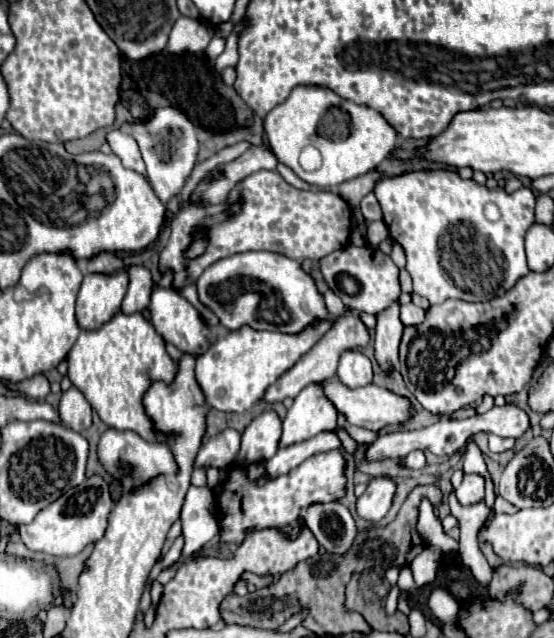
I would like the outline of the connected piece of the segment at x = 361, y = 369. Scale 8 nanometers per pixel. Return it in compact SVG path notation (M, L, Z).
M359 350L343 352L341 358L339 358L337 378L343 384L347 384L349 388L361 388L361 386L371 384L371 380L373 380L371 360Z

